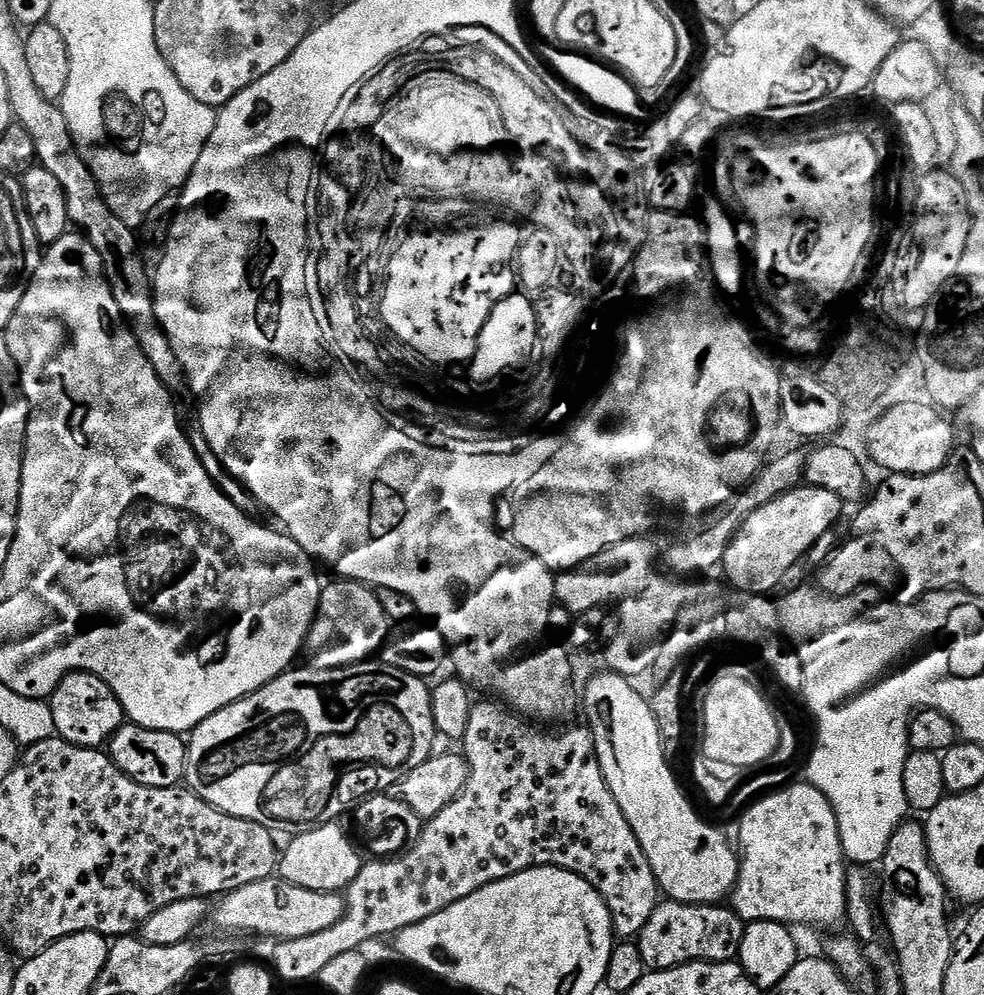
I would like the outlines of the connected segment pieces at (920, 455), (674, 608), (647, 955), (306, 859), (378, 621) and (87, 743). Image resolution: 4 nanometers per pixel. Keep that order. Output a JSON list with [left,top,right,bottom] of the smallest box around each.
[[867,400,954,476],[555,538,701,678],[638,902,746,969],[278,822,362,893],[306,578,390,668],[50,672,126,749]]

